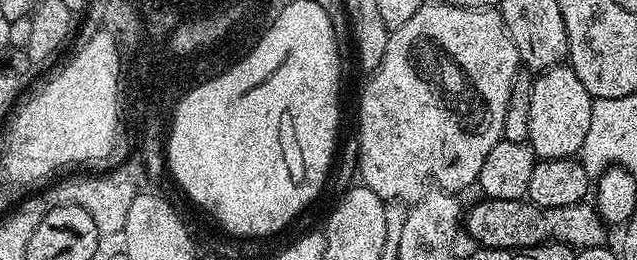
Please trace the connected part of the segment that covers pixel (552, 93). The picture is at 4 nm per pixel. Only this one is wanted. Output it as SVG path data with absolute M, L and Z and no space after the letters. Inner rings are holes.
M571 66L548 68L534 79L534 95L530 98L530 134L528 143L542 160L575 157L590 130L593 96L578 82Z

